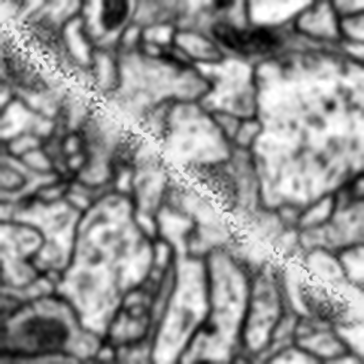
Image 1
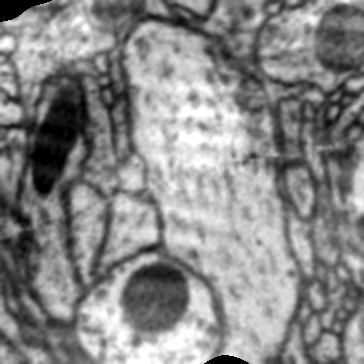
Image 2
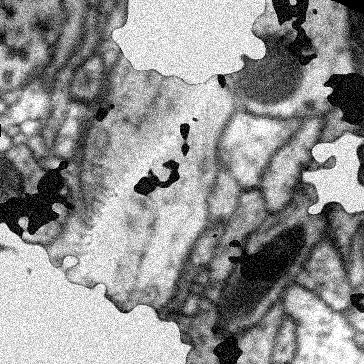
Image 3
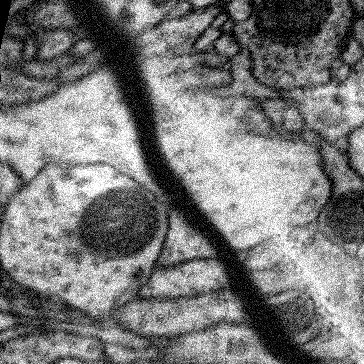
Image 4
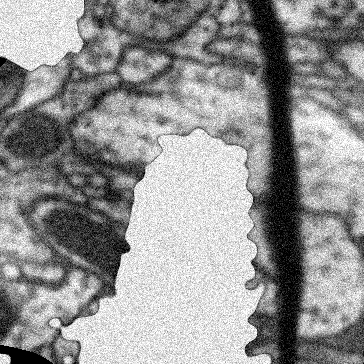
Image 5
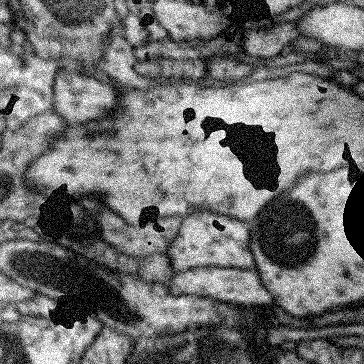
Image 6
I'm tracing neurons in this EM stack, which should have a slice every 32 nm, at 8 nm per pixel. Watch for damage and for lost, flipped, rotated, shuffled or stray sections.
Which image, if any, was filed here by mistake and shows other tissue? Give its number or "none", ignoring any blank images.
1

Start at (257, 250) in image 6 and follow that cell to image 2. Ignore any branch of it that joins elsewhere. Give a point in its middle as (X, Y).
(154, 327)

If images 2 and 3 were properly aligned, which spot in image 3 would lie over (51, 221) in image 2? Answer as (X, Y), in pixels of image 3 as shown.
(308, 199)

